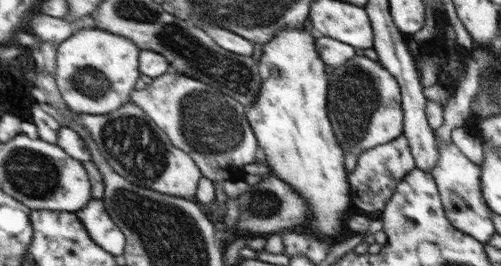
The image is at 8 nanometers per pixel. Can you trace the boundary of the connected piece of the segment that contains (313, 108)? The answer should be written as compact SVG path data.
M284 26L262 48L259 68L263 87L259 100L247 113L249 124L259 150L263 150L267 168L307 201L307 233L313 232L323 240L325 236L335 238L343 232L343 218L351 204L351 186L345 176L343 148L335 142L329 122L325 62L320 57L316 39L306 29Z

